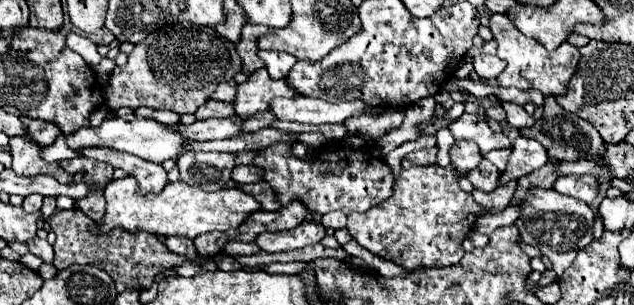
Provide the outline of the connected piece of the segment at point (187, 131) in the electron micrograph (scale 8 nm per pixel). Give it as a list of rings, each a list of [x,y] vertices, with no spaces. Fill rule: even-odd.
[[[230,116],[230,118],[210,118],[210,120],[198,120],[190,126],[180,126],[180,134],[186,138],[196,140],[224,140],[242,134],[242,122],[244,118]]]

